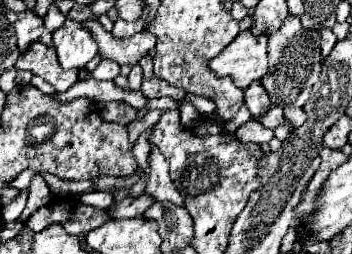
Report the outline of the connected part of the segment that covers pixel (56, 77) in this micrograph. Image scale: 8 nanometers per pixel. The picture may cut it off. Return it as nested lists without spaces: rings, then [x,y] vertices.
[[[33,43],[25,53],[17,59],[17,69],[27,69],[33,75],[43,77],[47,83],[51,83],[57,91],[67,91],[77,83],[77,69],[63,71],[59,67],[57,55],[53,47],[45,47],[41,43]]]

